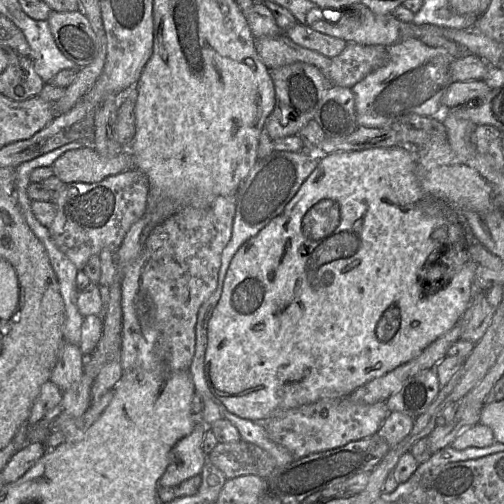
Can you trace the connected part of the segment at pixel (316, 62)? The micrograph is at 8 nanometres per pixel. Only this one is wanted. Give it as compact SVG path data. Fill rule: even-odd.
M285 32L272 37L255 40L256 51L269 70L274 70L295 62L303 62L317 67L329 84L331 59L322 54L301 47L289 39Z

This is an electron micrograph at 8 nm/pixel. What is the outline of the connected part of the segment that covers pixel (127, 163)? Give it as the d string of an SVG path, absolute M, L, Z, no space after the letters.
M88 145L65 152L54 161L51 167L54 175L57 176L63 183L71 184L76 182L99 182L108 176L128 170L132 168L133 165L134 161L129 149L125 149L115 156L106 157L96 151L93 145Z

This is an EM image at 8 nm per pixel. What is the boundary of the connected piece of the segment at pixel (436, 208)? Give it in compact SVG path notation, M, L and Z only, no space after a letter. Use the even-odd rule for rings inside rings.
M389 147L323 155L283 212L235 253L224 279L221 297L208 322L204 360L209 389L229 412L240 418L264 422L278 412L323 399L347 397L365 383L420 355L433 341L450 331L462 317L473 299L475 263L469 258L462 268L458 268L456 261L456 274L451 277L440 276L441 271L433 266L436 257L434 244L438 243L435 228L455 223L465 229L462 211L450 208L422 189L417 177L417 155L414 150L415 148L408 147Z

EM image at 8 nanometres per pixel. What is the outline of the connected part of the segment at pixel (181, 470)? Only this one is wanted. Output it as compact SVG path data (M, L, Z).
M197 419L193 431L179 440L171 451L170 463L159 480L160 487L175 486L200 475L208 455L202 449L207 426Z

